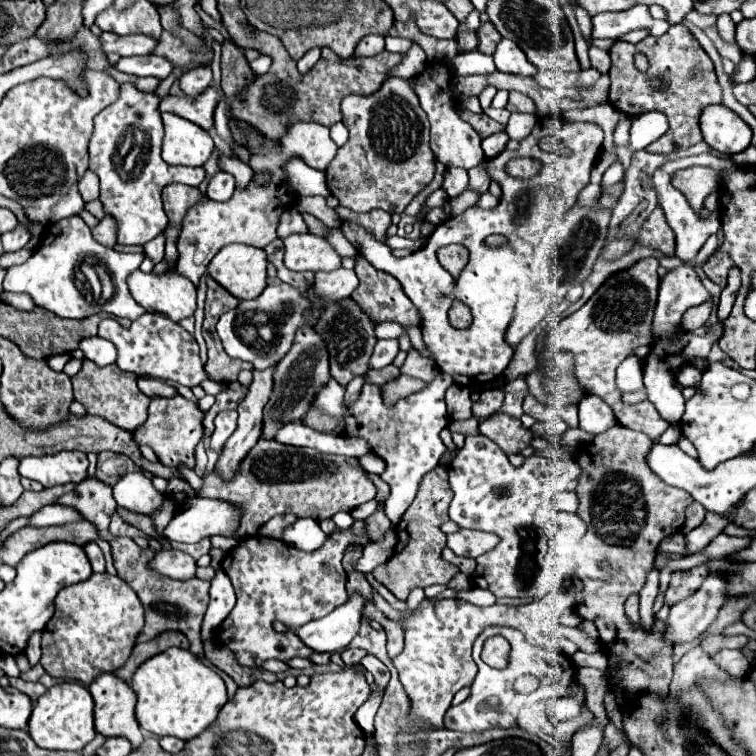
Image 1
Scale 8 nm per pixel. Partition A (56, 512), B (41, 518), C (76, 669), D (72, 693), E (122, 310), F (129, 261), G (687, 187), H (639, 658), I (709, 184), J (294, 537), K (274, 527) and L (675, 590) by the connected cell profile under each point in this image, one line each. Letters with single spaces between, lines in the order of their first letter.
A B
C
D
E F
G I
H
J
K
L

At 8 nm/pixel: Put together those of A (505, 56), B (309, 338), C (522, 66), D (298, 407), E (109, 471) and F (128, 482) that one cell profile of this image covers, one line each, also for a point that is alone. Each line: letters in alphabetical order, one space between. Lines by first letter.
A C
B D
E
F

